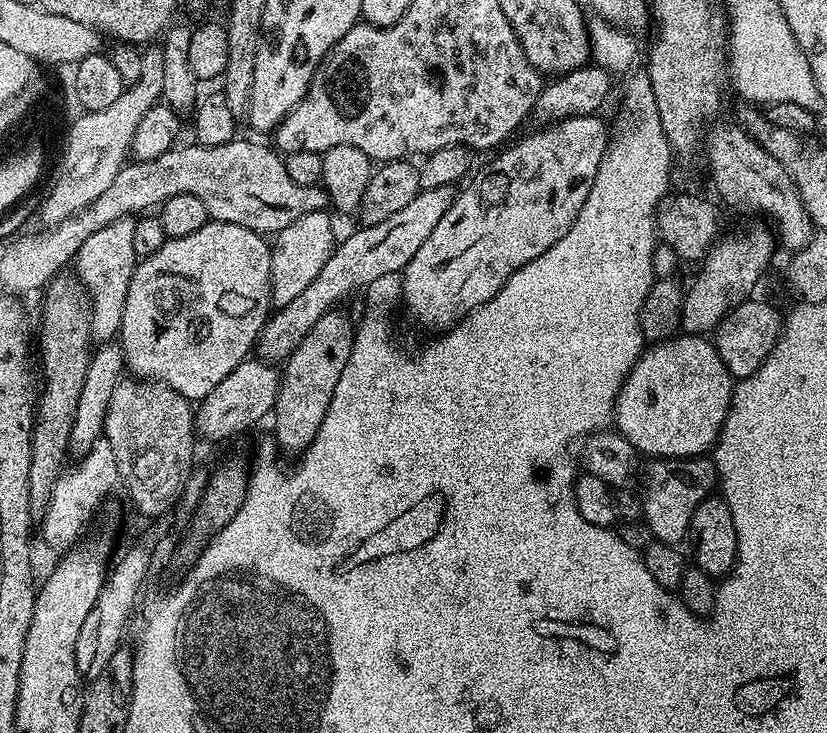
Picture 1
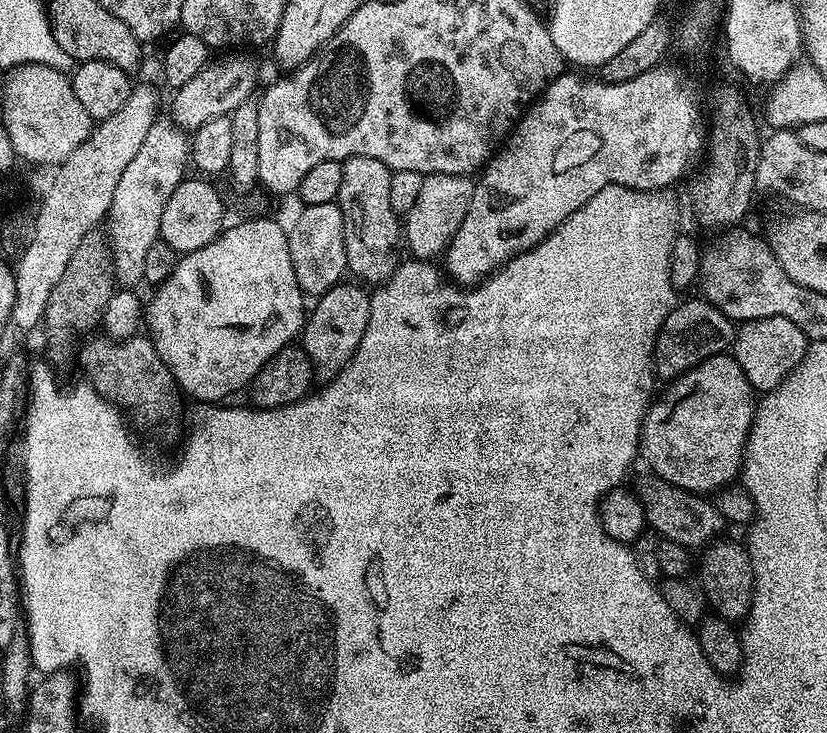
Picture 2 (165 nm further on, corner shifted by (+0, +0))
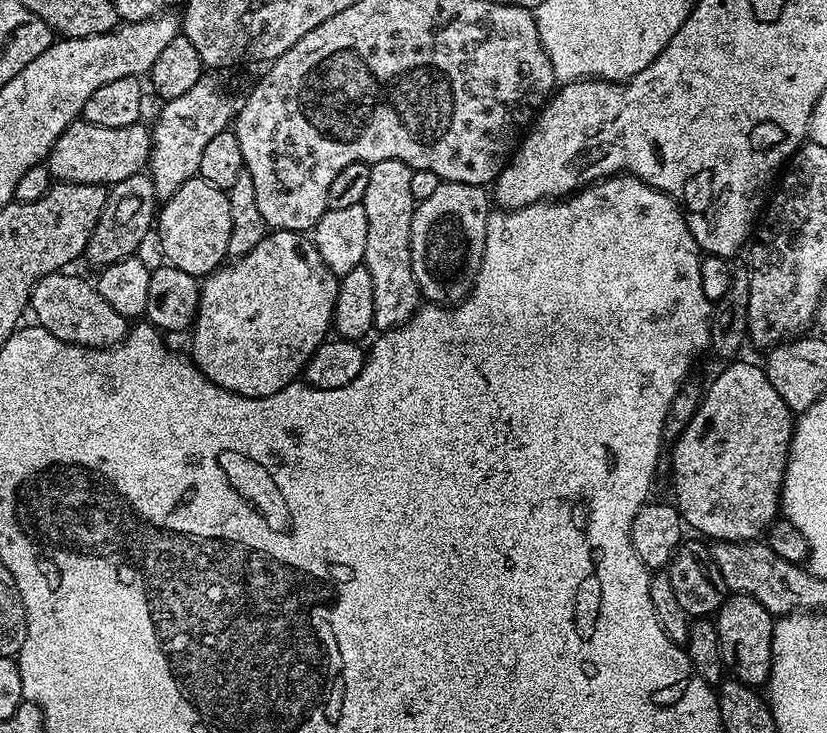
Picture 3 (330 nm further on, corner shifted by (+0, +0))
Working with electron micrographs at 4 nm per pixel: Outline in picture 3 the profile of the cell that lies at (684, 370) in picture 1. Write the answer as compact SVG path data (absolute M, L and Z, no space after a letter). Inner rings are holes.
M736 360L728 365L710 384L709 388L703 393L698 410L690 418L690 422L682 434L676 437L672 448L672 488L676 491L674 503L680 510L680 514L685 525L688 524L701 537L707 538L709 541L714 540L754 540L757 539L767 529L768 525L774 521L779 513L780 486L784 480L785 462L788 457L788 443L792 440L792 430L794 427L794 414L786 406L786 402L778 395L771 385L770 380L761 365L750 362L742 362Z

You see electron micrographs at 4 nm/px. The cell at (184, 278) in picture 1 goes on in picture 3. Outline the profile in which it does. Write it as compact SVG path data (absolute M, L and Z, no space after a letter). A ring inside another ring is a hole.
M269 231L250 254L233 259L212 275L203 277L196 322L190 329L192 363L210 378L210 382L222 386L227 392L250 398L278 394L278 390L293 383L303 373L314 350L329 335L339 285L339 279L328 269L326 262L322 262L322 254L313 248L305 233Z

